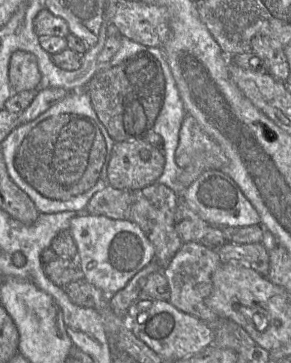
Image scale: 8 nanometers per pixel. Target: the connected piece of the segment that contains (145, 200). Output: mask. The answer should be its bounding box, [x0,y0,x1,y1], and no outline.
[128,182,183,265]

